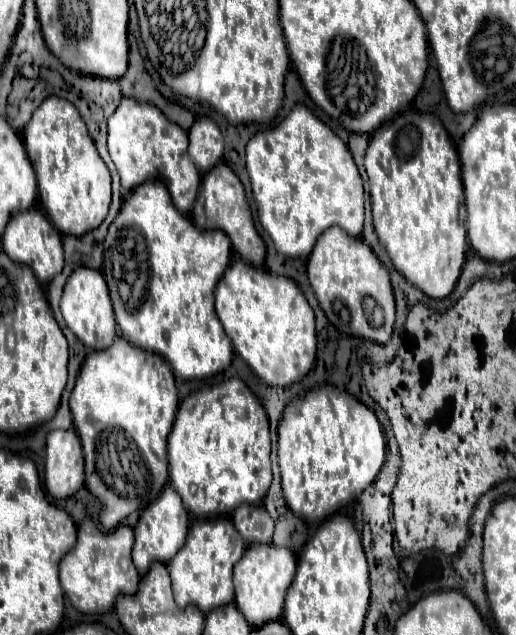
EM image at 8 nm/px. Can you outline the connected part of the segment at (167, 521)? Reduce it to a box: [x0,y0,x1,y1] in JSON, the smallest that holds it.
[132,482,188,576]

